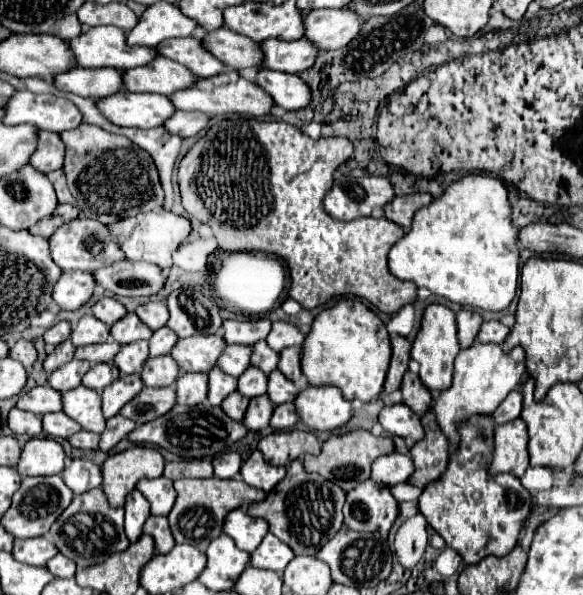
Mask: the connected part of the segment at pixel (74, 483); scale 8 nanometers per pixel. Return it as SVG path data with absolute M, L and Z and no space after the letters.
M81 458L71 460L63 468L61 478L73 490L73 494L83 494L83 492L87 492L91 488L101 486L101 470L99 470L99 466L89 462L89 460L81 460Z

